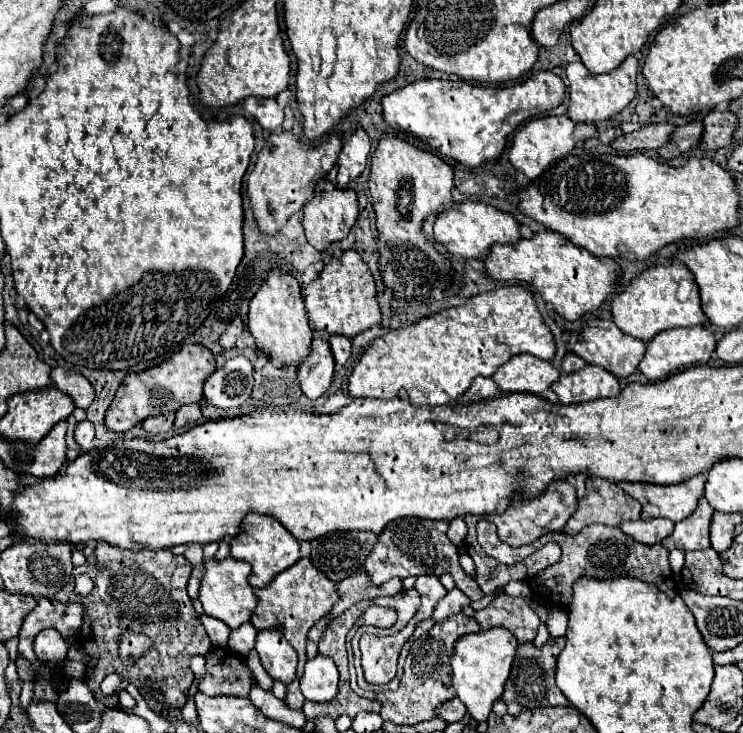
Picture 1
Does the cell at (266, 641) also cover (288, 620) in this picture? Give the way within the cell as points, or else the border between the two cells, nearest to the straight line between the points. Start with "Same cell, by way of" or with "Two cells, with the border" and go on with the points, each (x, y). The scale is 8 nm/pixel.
Two cells, with the border (258, 631), (279, 628), (287, 642), (297, 653), (296, 678), (287, 685)

